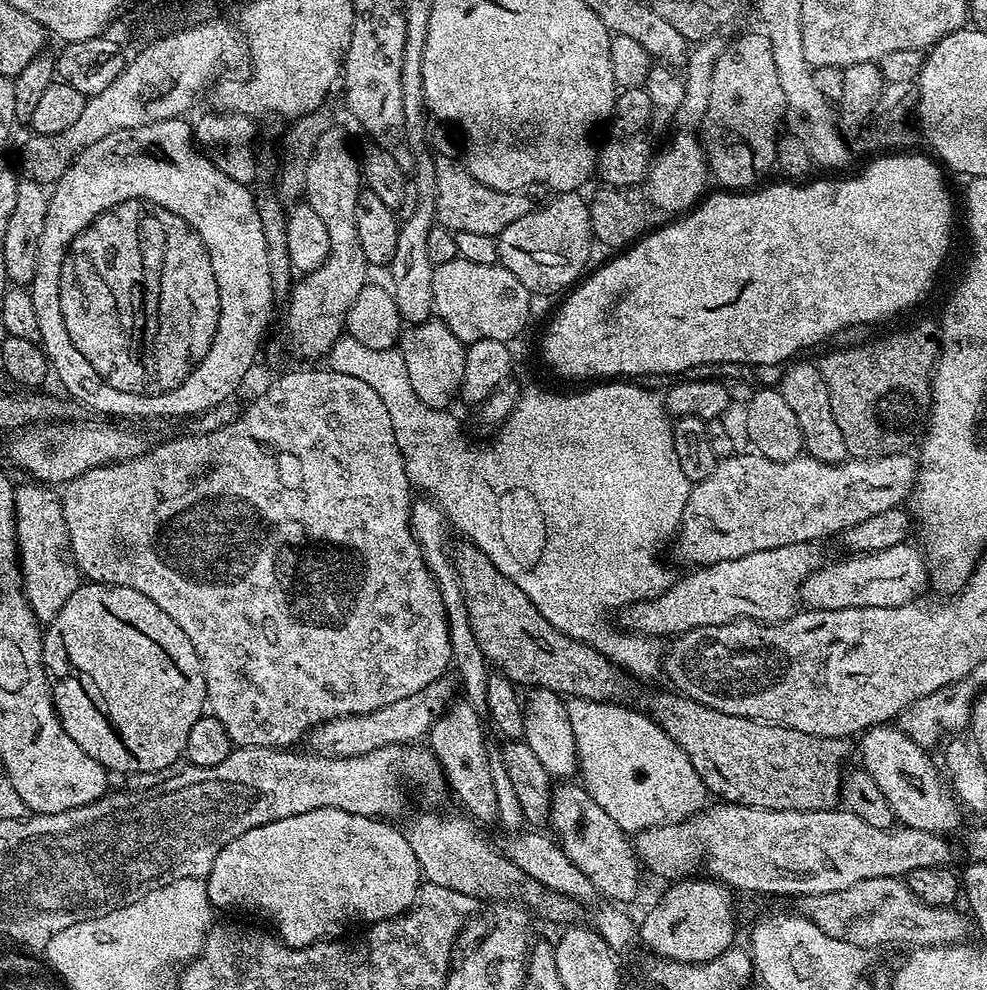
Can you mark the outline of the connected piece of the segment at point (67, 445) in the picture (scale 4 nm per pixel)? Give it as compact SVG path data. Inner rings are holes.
M112 422L88 424L38 424L17 431L8 444L8 456L24 472L29 472L44 486L63 486L69 480L78 478L86 470L103 464L117 464L120 460L129 460L146 451L146 443L136 432L128 428L118 428Z

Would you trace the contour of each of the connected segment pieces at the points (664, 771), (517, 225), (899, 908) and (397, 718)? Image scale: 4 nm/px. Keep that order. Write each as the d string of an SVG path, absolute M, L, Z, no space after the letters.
M572 698L567 701L567 705L568 713L570 714L570 726L574 729L574 742L578 750L578 776L582 781L582 787L590 794L590 798L594 798L594 802L598 802L598 806L602 806L602 810L606 810L606 814L610 814L610 818L614 818L614 822L618 822L618 826L624 832L635 834L641 832L644 828L656 828L660 824L670 824L683 820L691 816L693 812L697 811L705 803L704 796L706 797L706 789L702 778L698 778L698 774L694 770L690 758L663 732L659 724L653 722L651 716L645 714L643 711L640 711L640 713L635 712L632 708L623 708L625 705L620 702L578 700Z
M579 191L553 195L551 197L553 200L549 204L544 204L541 208L540 205L533 207L530 214L518 218L518 222L510 222L510 226L506 226L506 230L502 230L496 237L500 267L510 270L510 274L514 274L514 278L518 278L518 282L522 282L522 286L526 286L529 293L560 291L563 293L571 289L585 275L584 267L592 256L594 237L590 226L588 200L580 195Z
M898 876L866 878L844 890L799 897L795 904L795 911L814 922L822 934L830 934L830 938L838 938L838 942L850 942L865 950L890 940L901 941L912 948L956 944L967 937L969 924L965 913L955 912L955 907L935 908L919 900Z
M445 674L439 680L429 680L417 692L411 692L405 696L398 696L394 700L389 700L378 710L373 712L364 712L360 716L336 716L333 720L328 720L325 724L320 724L313 728L306 737L307 751L309 753L326 756L334 760L344 760L348 756L363 758L370 752L377 752L389 744L403 745L406 740L416 740L427 737L429 728L442 713L446 711L449 704L453 703L458 684L455 679L451 680L451 675Z

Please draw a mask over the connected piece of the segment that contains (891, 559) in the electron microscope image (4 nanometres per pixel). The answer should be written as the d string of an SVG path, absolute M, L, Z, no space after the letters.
M912 542L856 554L851 558L853 560L840 560L837 564L825 563L808 575L800 587L800 604L808 610L842 610L862 606L901 608L903 604L923 597L924 587L929 587L928 561L923 551L917 545L915 548Z

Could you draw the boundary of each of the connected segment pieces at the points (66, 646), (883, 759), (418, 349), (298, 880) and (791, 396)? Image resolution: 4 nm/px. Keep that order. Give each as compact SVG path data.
M91 582L81 583L66 598L66 606L58 610L58 614L53 620L47 621L42 632L42 659L44 671L47 673L48 683L52 694L52 703L56 705L56 714L60 717L60 724L106 770L116 772L160 772L163 768L168 768L176 759L185 755L184 747L186 738L190 738L190 726L198 722L198 718L206 708L206 693L204 690L204 674L200 671L200 659L186 634L178 630L178 622L170 618L163 610L158 610L146 594L138 594L130 585L118 586L117 584L93 584Z
M891 723L877 724L863 733L859 740L859 763L868 771L870 778L878 782L878 790L886 794L893 817L903 827L949 834L959 826L961 805L946 783L941 769L932 765L928 757L931 755L918 742Z
M431 318L426 321L419 321L407 327L402 333L398 343L398 350L403 354L403 361L406 362L407 377L414 392L424 405L431 408L447 409L452 400L459 395L462 373L465 369L464 345L448 327L438 318Z
M325 806L323 808L309 808L307 810L302 810L298 814L294 814L293 816L282 816L279 818L269 819L267 822L260 822L260 825L257 828L248 828L245 832L237 831L235 835L233 835L232 839L227 841L221 847L220 851L217 852L216 857L214 858L214 866L210 870L210 874L206 878L206 883L208 885L208 897L210 898L210 902L212 903L213 909L220 910L220 908L225 908L226 911L232 912L249 912L252 916L261 916L264 920L269 920L270 923L273 924L271 927L274 929L275 935L280 939L282 943L288 948L305 948L310 944L316 943L317 940L322 940L333 935L332 932L335 930L339 924L356 924L360 923L360 926L367 926L370 924L377 924L379 920L392 920L395 916L401 916L402 913L407 912L409 908L412 907L413 904L417 903L418 893L420 891L420 886L422 883L422 869L420 863L418 862L418 858L414 854L414 850L410 850L410 842L408 841L407 835L403 831L400 832L395 828L392 824L387 824L389 821L384 818L377 818L375 816L365 816L363 812L359 810L349 810L344 806Z
M799 360L789 363L783 369L785 372L780 376L778 390L782 398L786 398L790 410L794 410L794 416L798 418L804 439L804 452L815 460L827 464L841 463L848 456L848 451L846 438L842 438L842 429L838 427L838 422L834 422L834 410L830 406L830 390L822 378L819 367L813 361L811 364L808 360Z

